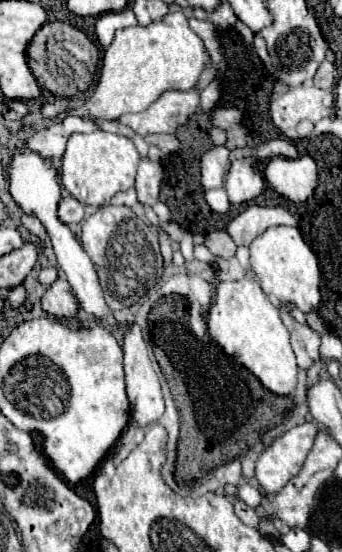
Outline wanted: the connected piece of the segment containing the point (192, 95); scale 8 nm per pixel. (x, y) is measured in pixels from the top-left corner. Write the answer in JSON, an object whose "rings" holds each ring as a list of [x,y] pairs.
{"rings":[[[187,90],[187,92],[165,92],[161,98],[151,104],[145,112],[139,114],[123,114],[117,118],[119,124],[129,126],[141,136],[147,134],[175,134],[175,130],[189,120],[189,110],[191,116],[197,114],[199,110],[199,94],[197,90]]]}

